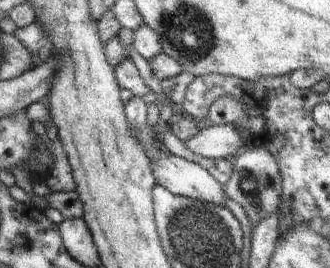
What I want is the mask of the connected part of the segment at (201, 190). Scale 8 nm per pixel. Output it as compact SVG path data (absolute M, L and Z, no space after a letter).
M133 95L126 104L126 114L130 121L130 126L138 140L142 143L143 149L146 149L147 155L151 158L152 168L158 184L166 187L176 196L185 196L194 200L201 200L205 203L215 204L216 206L227 205L226 186L224 186L212 173L209 173L202 165L189 161L187 158L174 156L171 153L165 155L165 147L159 143L157 134L147 126L147 106L142 98Z

